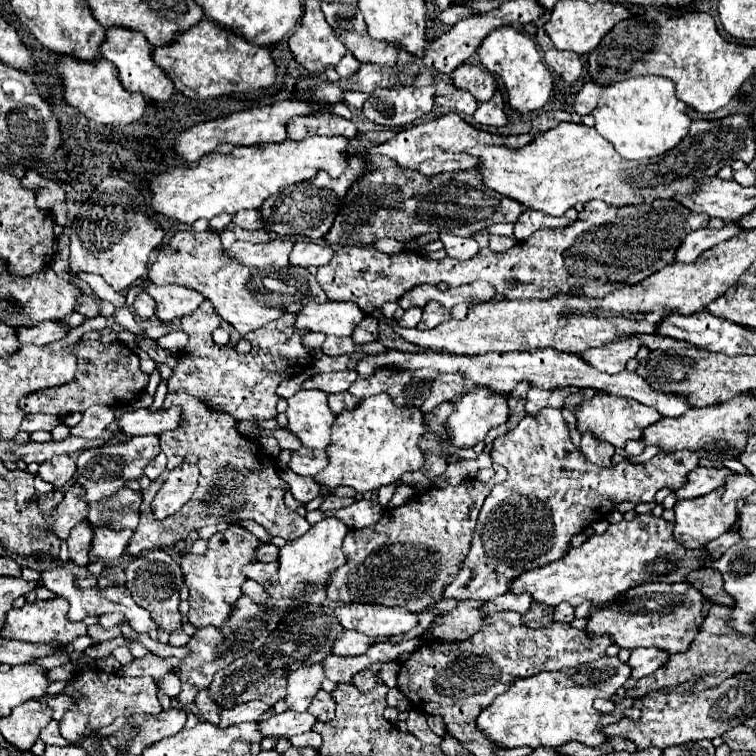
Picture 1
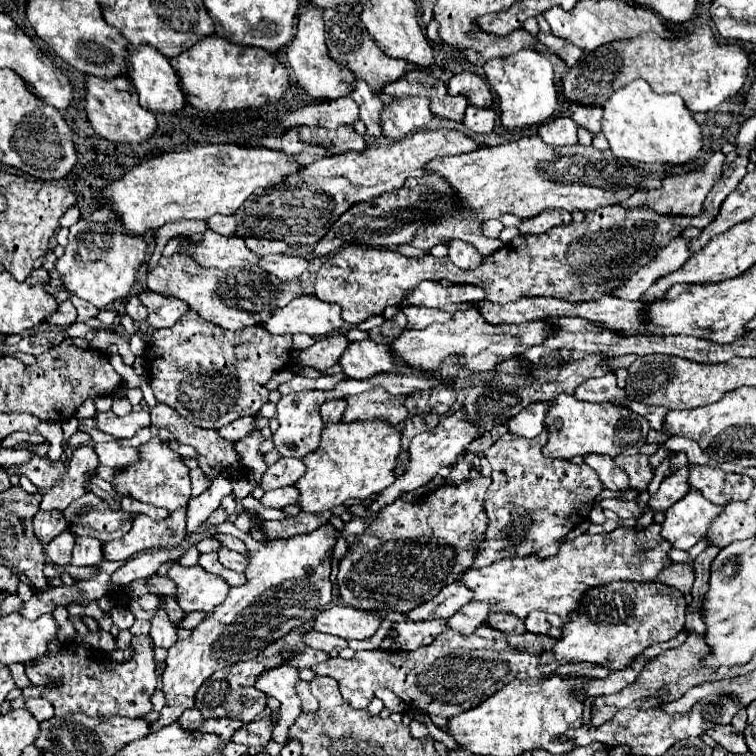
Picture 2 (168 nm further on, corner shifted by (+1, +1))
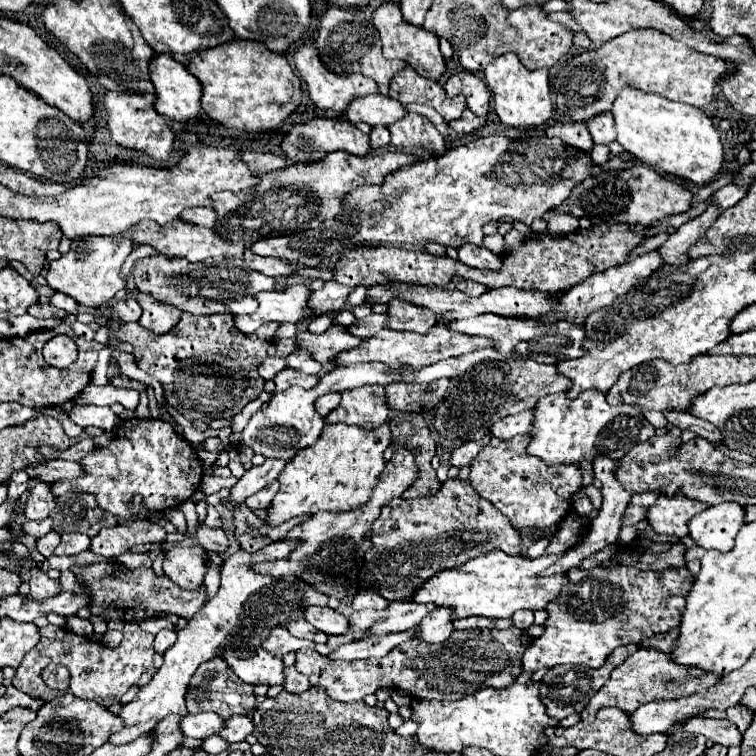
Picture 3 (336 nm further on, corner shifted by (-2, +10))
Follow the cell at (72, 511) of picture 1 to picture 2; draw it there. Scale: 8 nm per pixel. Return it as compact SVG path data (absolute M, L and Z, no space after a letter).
M39 511L33 517L33 525L35 525L35 535L39 537L41 543L49 543L51 539L55 539L59 533L63 533L67 529L67 521L61 515L61 511Z

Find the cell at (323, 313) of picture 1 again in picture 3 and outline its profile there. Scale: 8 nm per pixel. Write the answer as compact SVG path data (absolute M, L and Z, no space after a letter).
M292 284L284 290L260 292L256 294L258 310L248 316L234 316L236 326L242 332L256 332L266 322L310 322L314 318L314 310L310 308L310 288L306 284Z

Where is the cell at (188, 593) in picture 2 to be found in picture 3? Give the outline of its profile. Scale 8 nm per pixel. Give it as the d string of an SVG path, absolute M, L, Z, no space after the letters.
M178 546L166 552L164 572L166 576L184 590L200 590L206 576L206 558L202 546Z

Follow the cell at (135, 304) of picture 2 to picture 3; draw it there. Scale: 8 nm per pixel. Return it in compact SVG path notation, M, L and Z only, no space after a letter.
M134 296L122 300L122 302L116 302L114 306L114 312L118 314L118 318L122 322L138 322L140 320L140 314L142 314L142 308L138 304L138 300Z

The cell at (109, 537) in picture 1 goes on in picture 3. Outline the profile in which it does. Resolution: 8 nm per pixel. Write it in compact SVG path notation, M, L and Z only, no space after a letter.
M64 534L62 536L62 542L58 544L58 548L54 550L54 554L58 556L74 556L82 550L88 550L90 548L90 538L86 534Z

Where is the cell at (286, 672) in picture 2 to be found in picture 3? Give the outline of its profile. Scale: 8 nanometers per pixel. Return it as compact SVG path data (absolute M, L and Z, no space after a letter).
M236 648L222 654L222 658L248 684L284 686L284 660L264 648Z

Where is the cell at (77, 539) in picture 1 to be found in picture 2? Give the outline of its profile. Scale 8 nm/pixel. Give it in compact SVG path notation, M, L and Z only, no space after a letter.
M63 531L59 533L59 537L55 537L51 543L45 545L45 553L53 565L65 567L71 561L73 545L75 545L75 537L69 531Z

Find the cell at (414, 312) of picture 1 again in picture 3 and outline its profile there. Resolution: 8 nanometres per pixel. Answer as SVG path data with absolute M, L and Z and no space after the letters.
M370 314L362 320L356 320L350 326L350 332L354 332L354 336L362 336L362 338L370 338L374 336L378 330L382 330L386 326L386 314Z

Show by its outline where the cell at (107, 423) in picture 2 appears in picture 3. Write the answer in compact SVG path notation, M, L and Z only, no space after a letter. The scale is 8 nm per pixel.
M74 406L70 418L82 428L98 426L102 430L116 430L120 424L120 418L112 412L112 408L100 408L100 406Z

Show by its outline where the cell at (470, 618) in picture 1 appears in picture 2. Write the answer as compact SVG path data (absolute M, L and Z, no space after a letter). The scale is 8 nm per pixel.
M435 619L435 621L419 621L419 623L411 623L411 621L399 621L393 623L393 629L397 631L397 639L395 637L385 637L381 643L381 649L419 649L421 645L429 645L439 633L447 631L445 619Z

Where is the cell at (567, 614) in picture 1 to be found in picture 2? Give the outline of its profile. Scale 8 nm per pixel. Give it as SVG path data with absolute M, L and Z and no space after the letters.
M535 611L525 619L525 629L529 633L535 635L545 635L549 631L549 623L547 623L547 615L543 611Z

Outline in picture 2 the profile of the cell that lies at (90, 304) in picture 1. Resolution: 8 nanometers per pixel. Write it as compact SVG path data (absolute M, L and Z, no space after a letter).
M63 301L55 313L51 313L49 317L43 319L43 323L57 325L57 327L67 327L67 325L71 325L75 319L77 319L77 311L75 311L75 307L71 305L71 301Z

